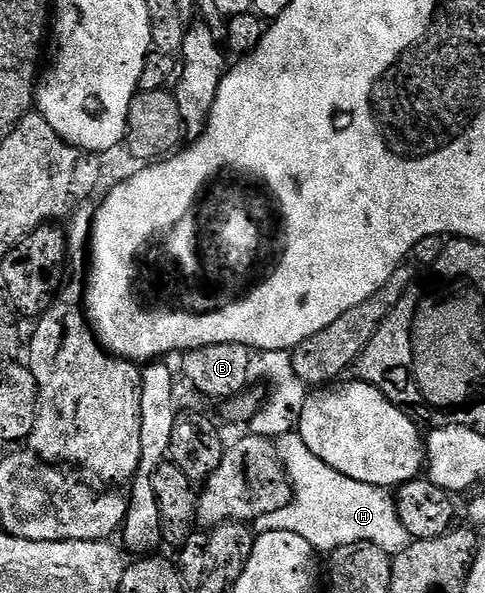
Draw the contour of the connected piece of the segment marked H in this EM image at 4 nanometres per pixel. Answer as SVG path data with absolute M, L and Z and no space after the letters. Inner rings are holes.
M297 433L278 437L276 446L280 461L286 467L286 476L290 478L290 486L294 488L294 496L284 509L276 509L276 513L268 513L264 517L253 520L252 530L255 536L273 531L300 533L300 537L304 537L310 543L320 547L322 543L321 550L326 553L340 549L344 545L371 543L384 549L391 557L401 553L411 543L408 529L404 529L404 521L400 521L395 496L389 490L353 480L351 477L346 477L344 473L337 472L316 457Z

